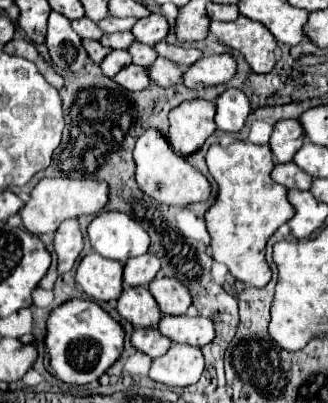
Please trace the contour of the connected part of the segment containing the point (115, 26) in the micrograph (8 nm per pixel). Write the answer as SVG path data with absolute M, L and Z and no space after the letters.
M108 16L108 18L100 20L98 26L106 34L112 34L112 32L122 32L122 30L132 30L134 22L138 22L138 18L114 18L114 16Z

